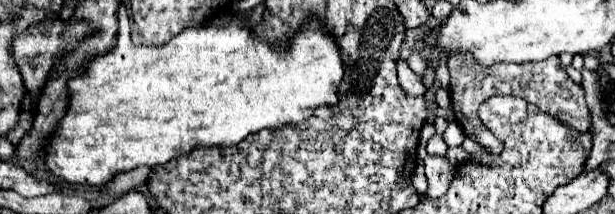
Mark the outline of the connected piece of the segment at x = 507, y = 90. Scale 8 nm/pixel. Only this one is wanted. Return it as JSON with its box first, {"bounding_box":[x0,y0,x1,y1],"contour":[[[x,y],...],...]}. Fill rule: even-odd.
{"bounding_box":[451,57,591,133],"contour":[[[551,57],[539,63],[499,63],[499,67],[483,69],[475,59],[451,59],[451,107],[477,107],[485,99],[495,95],[513,95],[537,105],[547,115],[553,115],[567,127],[587,133],[591,127],[591,113],[583,97],[583,89],[571,81],[559,57]]]}

